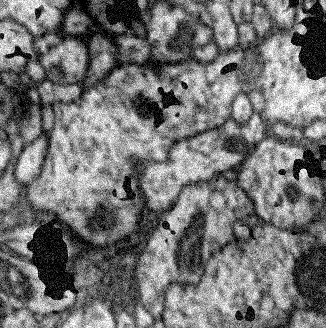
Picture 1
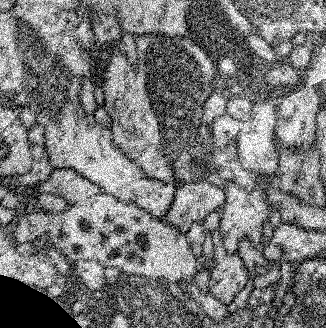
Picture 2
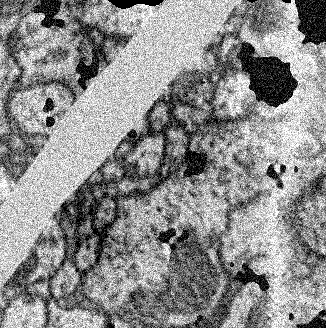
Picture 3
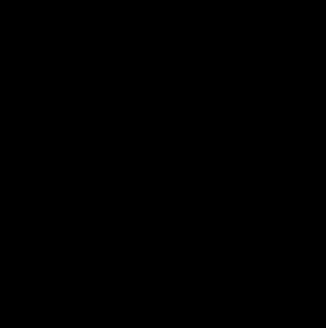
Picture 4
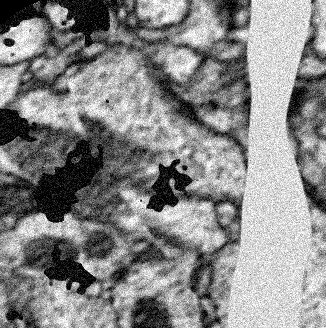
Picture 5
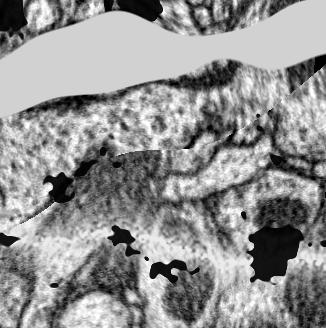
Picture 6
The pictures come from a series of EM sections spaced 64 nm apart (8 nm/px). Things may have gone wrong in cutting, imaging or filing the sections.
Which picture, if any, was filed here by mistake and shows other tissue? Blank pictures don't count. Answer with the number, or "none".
2

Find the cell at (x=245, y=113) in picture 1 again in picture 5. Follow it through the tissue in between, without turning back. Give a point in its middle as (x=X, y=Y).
(x=225, y=214)

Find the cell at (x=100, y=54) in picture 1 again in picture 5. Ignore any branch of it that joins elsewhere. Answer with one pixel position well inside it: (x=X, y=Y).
(x=198, y=93)

